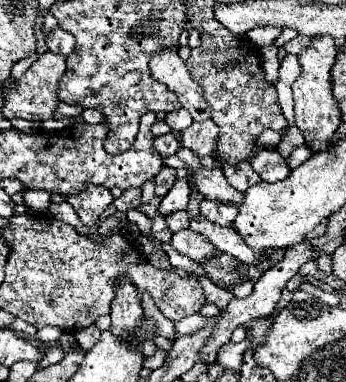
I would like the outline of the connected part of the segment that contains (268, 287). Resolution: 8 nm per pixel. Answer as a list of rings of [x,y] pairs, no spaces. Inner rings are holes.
[[[302,241],[302,243],[298,243],[296,247],[290,247],[290,249],[286,251],[286,257],[284,257],[280,263],[276,263],[272,269],[268,269],[268,271],[254,283],[254,291],[252,291],[250,297],[244,297],[244,299],[232,297],[232,301],[222,309],[222,319],[218,319],[218,327],[214,327],[214,335],[210,337],[210,343],[206,343],[206,347],[202,349],[202,351],[204,351],[204,353],[202,353],[202,355],[204,355],[204,357],[202,357],[202,363],[210,365],[210,363],[216,361],[218,349],[230,341],[230,335],[232,335],[232,331],[234,331],[236,327],[242,327],[242,325],[250,323],[250,321],[256,319],[256,317],[270,315],[270,313],[274,311],[278,299],[280,299],[282,289],[284,289],[286,283],[290,281],[290,277],[294,277],[294,275],[298,273],[298,267],[304,265],[308,259],[314,259],[314,249],[308,249],[308,241]]]

